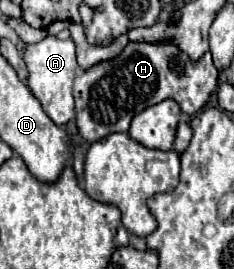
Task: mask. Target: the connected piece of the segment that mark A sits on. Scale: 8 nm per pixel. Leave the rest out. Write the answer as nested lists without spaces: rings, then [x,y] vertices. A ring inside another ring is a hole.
[[[46,35],[42,41],[32,43],[24,51],[24,63],[28,67],[28,87],[30,91],[40,99],[44,111],[50,115],[50,119],[56,125],[64,125],[70,119],[76,117],[74,111],[74,97],[72,97],[72,83],[78,73],[78,63],[76,63],[76,45],[72,39],[58,39],[52,35]]]

